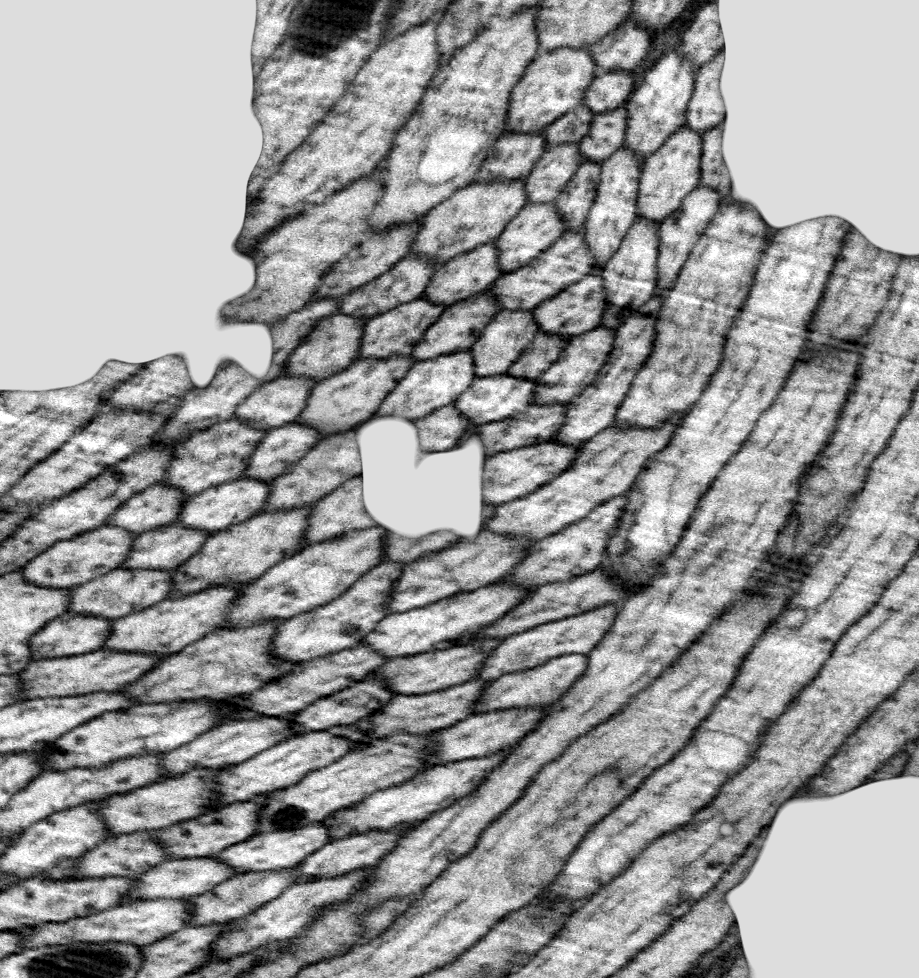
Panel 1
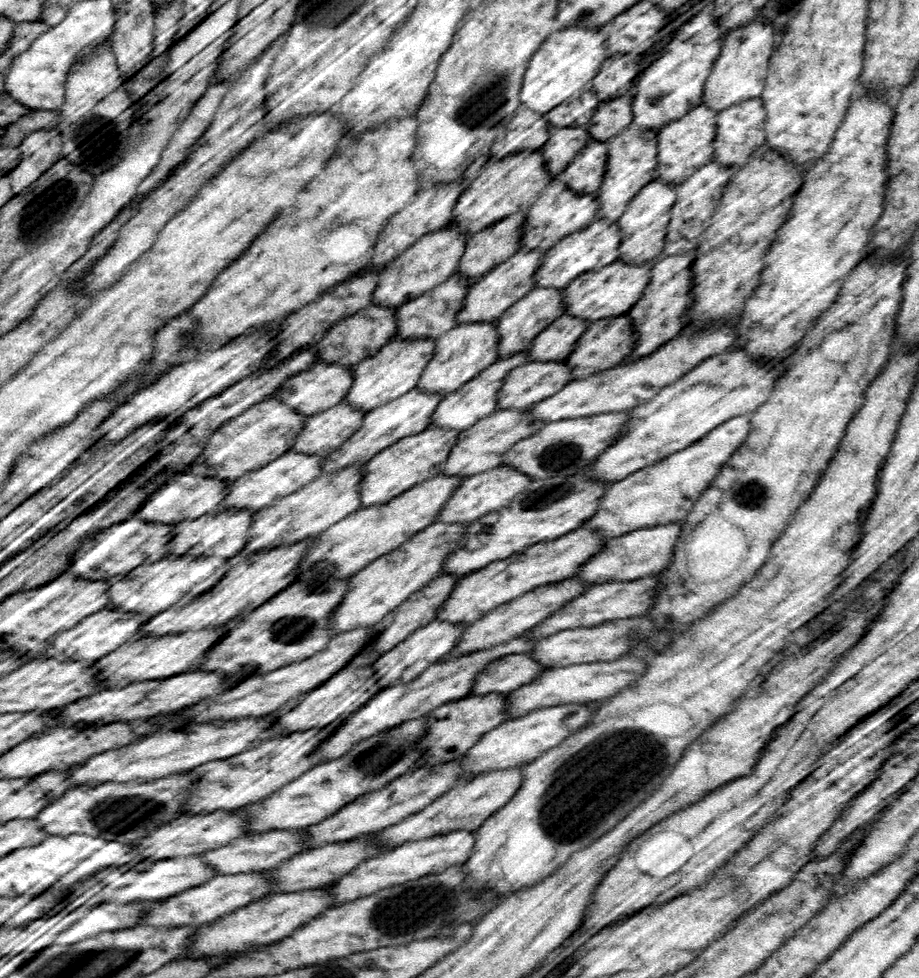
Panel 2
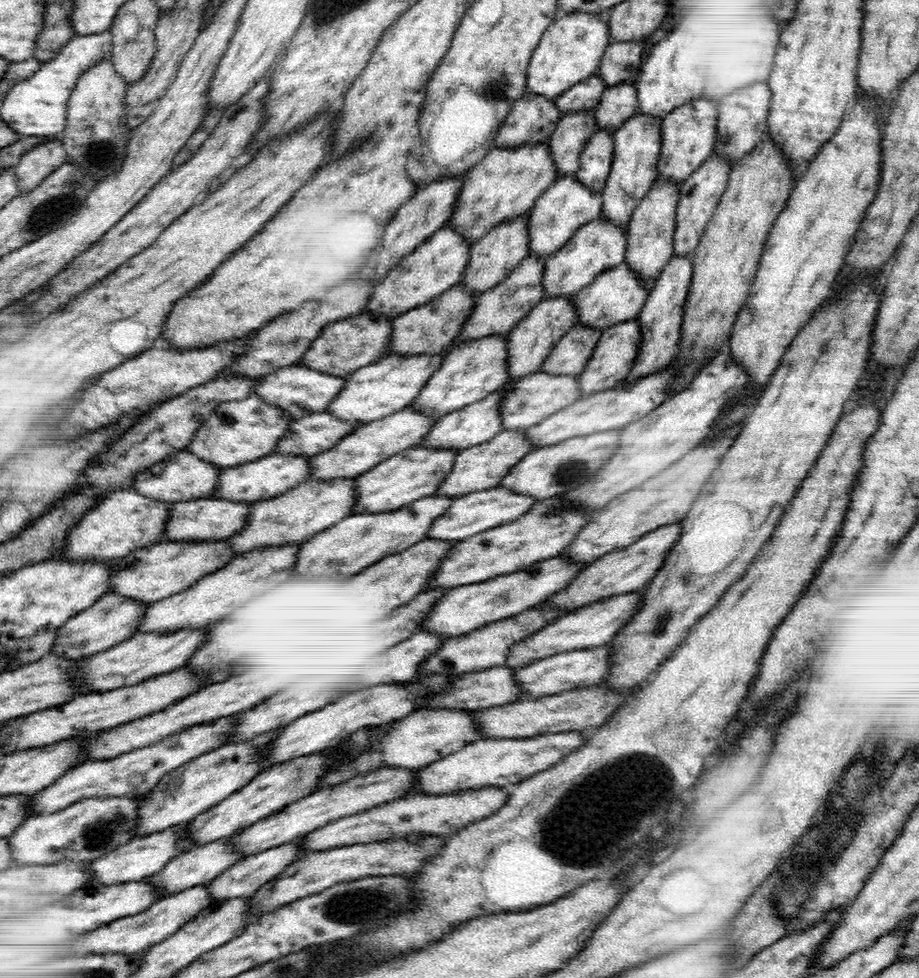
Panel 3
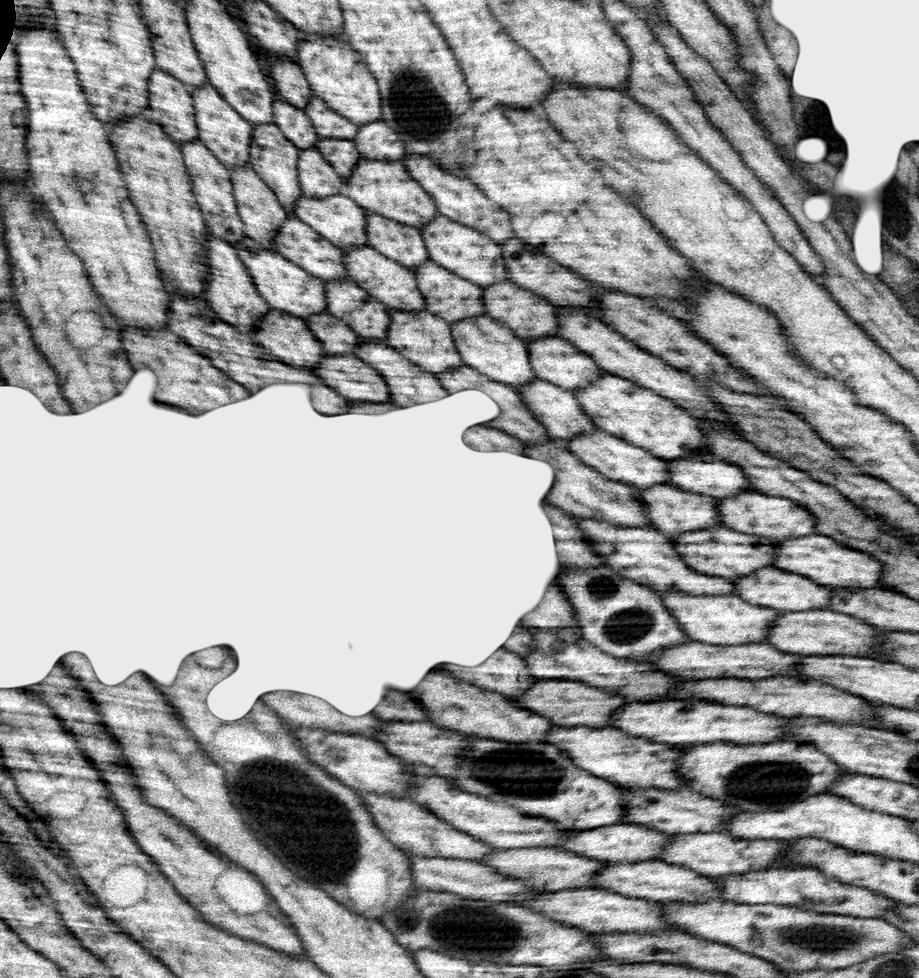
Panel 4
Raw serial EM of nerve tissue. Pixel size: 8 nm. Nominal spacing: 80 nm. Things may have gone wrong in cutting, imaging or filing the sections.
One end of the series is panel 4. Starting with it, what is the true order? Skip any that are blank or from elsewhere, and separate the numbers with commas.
4, 2, 3, 1

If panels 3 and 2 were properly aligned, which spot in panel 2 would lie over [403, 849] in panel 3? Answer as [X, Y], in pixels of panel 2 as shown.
[435, 852]

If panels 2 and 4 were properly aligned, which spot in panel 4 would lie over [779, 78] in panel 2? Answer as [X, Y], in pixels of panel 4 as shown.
[138, 51]

